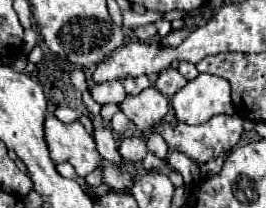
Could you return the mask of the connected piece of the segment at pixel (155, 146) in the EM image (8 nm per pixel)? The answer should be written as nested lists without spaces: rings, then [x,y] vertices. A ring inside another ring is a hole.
[[[146,88],[138,96],[126,96],[120,110],[136,124],[136,132],[146,142],[148,150],[158,158],[164,158],[168,144],[162,136],[154,134],[154,126],[160,124],[168,112],[168,98],[156,88]]]

